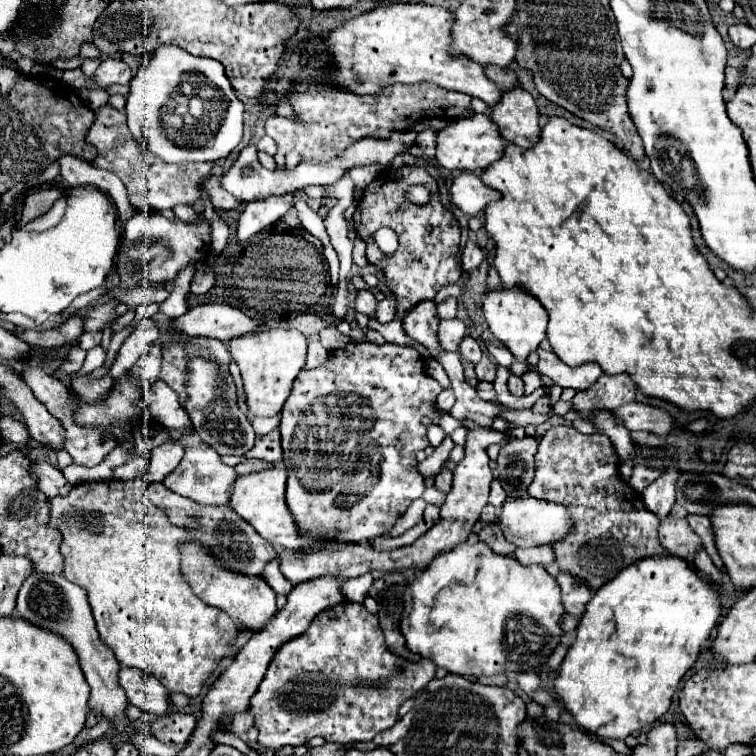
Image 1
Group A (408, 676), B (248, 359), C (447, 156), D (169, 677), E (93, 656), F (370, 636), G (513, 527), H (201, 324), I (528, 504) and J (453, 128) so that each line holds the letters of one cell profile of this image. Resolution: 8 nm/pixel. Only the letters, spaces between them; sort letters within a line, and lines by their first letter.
A F
B
C J
D
E
G I
H

